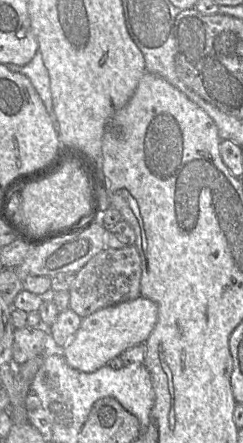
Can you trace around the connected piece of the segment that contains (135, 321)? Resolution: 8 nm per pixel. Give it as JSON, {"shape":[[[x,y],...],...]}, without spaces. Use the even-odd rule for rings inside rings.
{"shape":[[[142,296],[96,310],[83,318],[78,330],[61,351],[66,363],[82,372],[91,373],[119,357],[124,351],[143,344],[154,329],[158,319],[157,305]]]}

